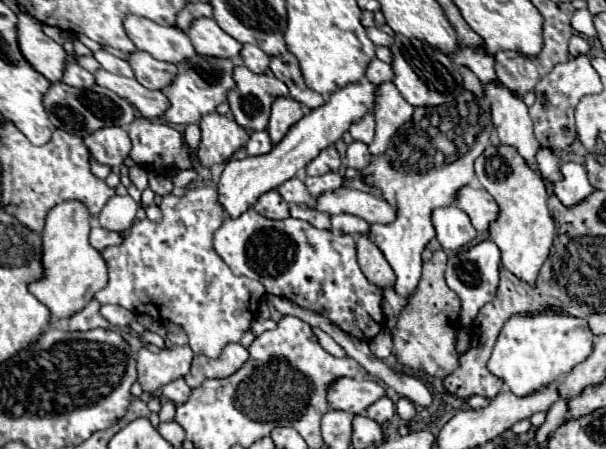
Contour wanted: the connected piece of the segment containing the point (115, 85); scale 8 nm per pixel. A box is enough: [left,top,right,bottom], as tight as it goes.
[95,69,169,119]

